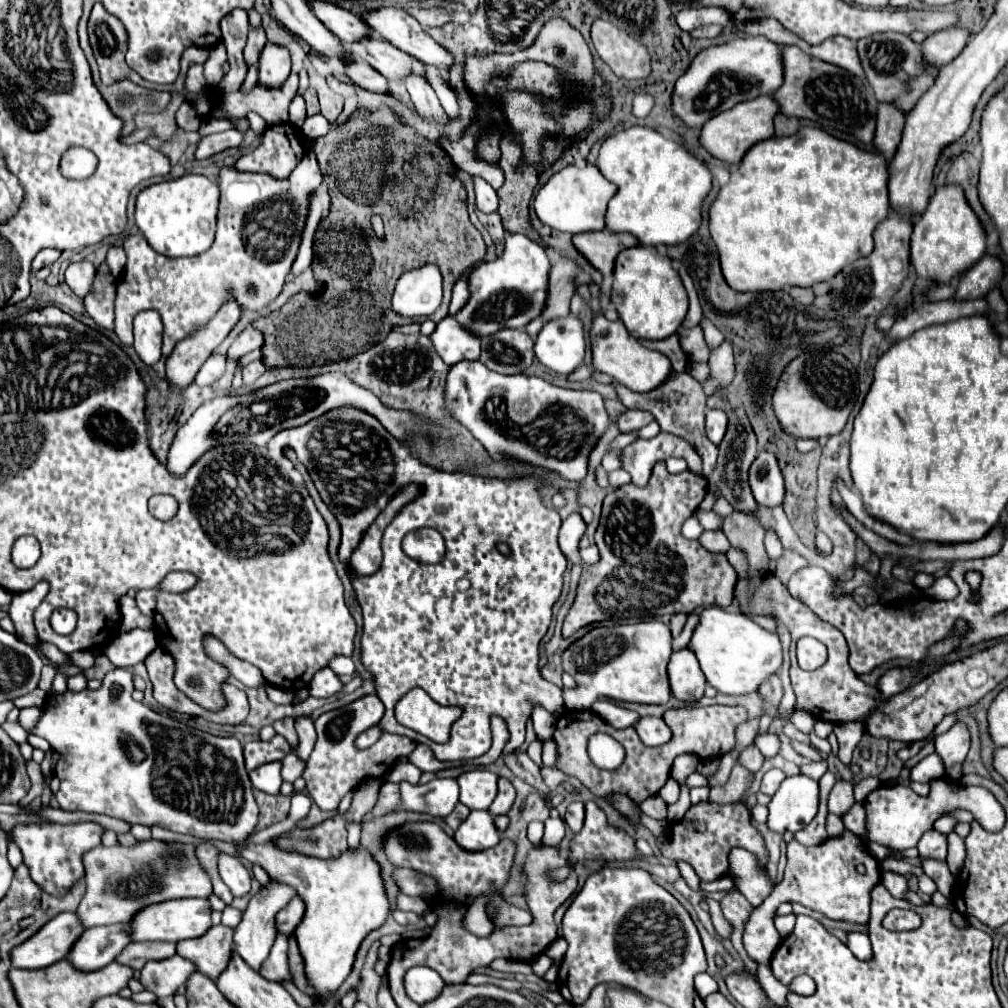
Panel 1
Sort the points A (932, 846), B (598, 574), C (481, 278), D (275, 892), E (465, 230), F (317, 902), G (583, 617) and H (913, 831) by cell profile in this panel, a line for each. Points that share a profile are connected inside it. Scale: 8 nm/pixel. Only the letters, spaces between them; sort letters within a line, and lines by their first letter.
A
B G
C
D
E
F
H

